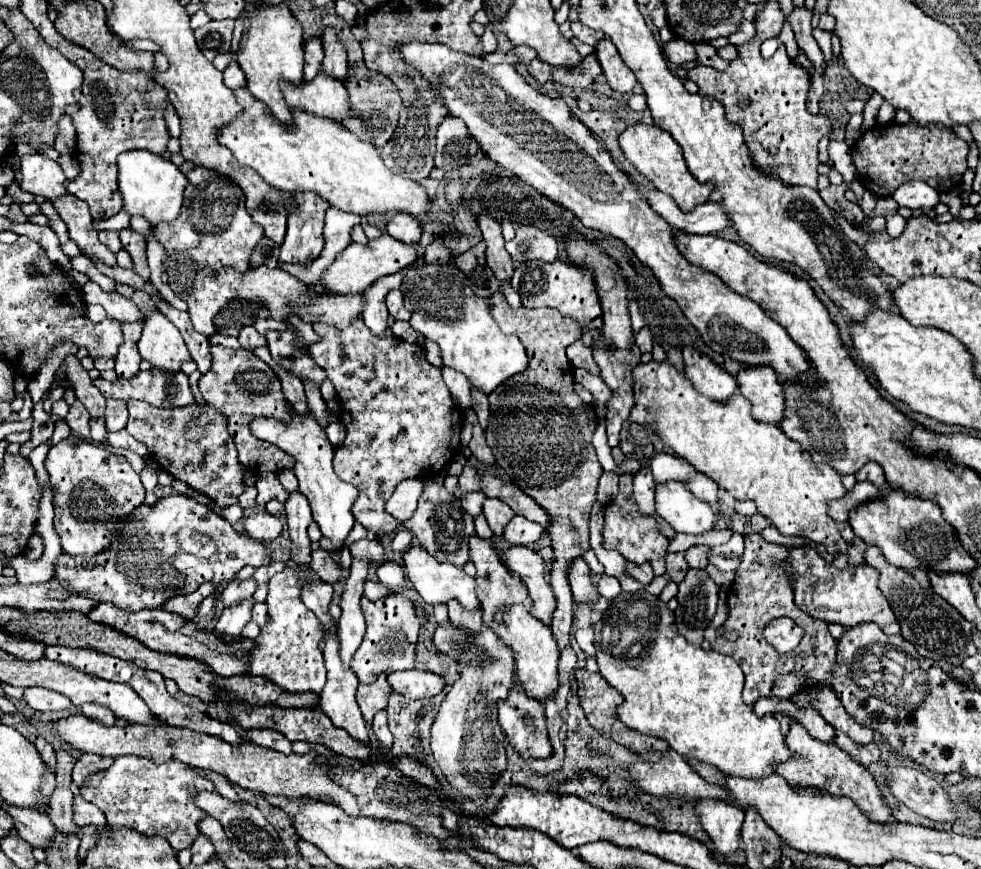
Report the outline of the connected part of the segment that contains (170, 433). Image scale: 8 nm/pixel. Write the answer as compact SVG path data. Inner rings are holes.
M131 400L127 403L128 420L125 430L143 442L149 456L171 474L175 480L185 482L197 492L207 494L221 508L237 504L243 494L243 472L237 460L237 448L227 432L227 416L209 406L183 406L183 408L155 408L147 402Z

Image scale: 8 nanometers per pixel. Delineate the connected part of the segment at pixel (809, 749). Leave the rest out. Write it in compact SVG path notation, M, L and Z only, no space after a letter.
M793 720L789 734L785 736L785 744L793 752L793 758L789 758L787 762L775 764L773 772L777 776L785 778L791 788L809 788L811 786L819 794L845 796L845 798L851 798L859 806L859 810L873 822L893 820L889 806L883 802L873 776L867 772L867 768L863 768L847 752L843 752L835 742L821 742L821 740L813 738L799 722Z

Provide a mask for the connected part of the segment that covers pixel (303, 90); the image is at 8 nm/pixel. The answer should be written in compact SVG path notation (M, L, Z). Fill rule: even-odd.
M319 72L311 82L301 82L299 86L281 82L281 90L289 108L303 108L311 114L333 118L337 122L351 112L349 94L343 82L325 72Z

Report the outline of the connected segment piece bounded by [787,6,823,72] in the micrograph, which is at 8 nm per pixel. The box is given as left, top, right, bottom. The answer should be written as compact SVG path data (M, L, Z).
M795 6L793 12L789 14L789 24L795 32L795 40L799 44L799 48L807 54L807 58L813 62L817 72L823 72L823 54L821 48L817 46L813 34L811 34L811 10L807 10L805 6Z

